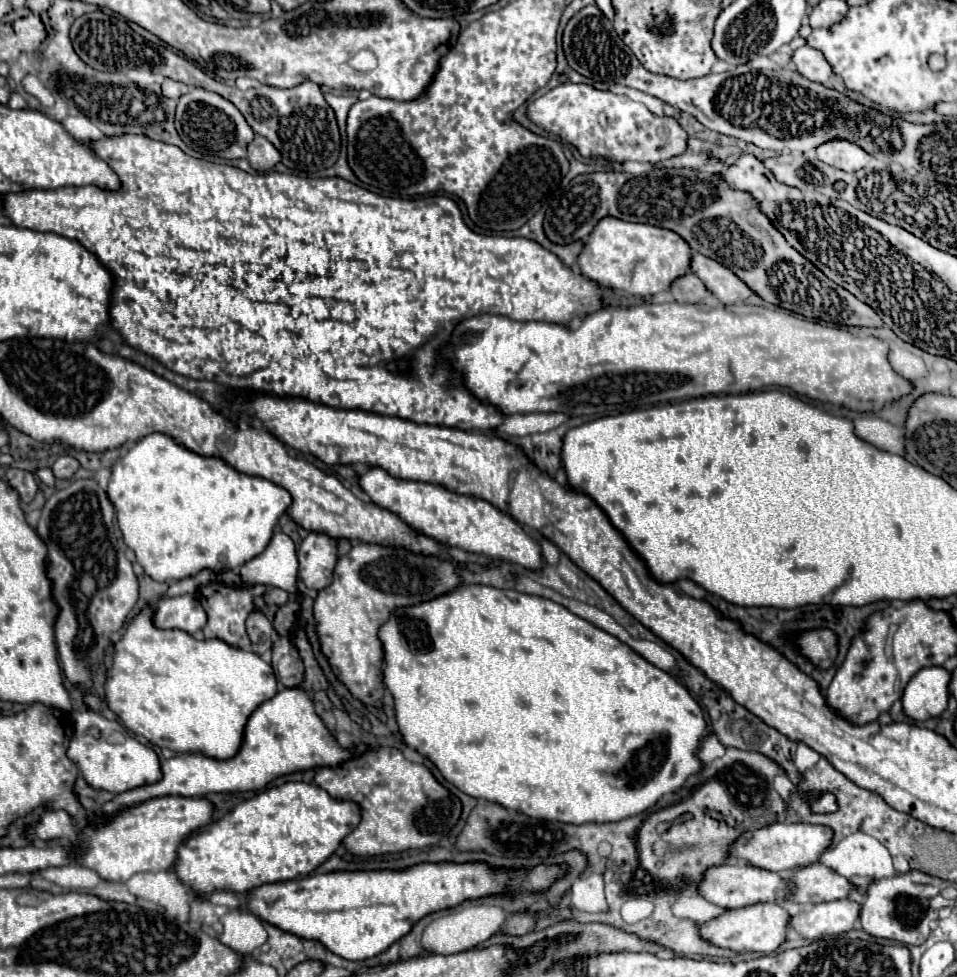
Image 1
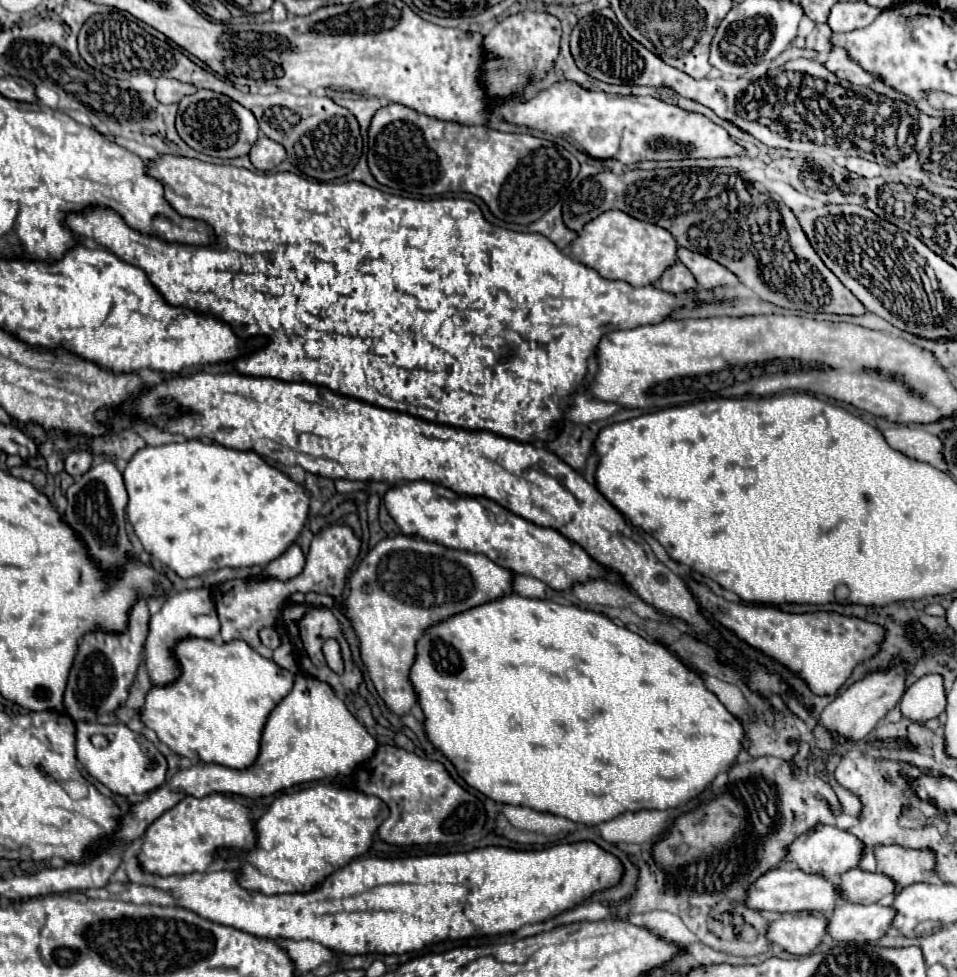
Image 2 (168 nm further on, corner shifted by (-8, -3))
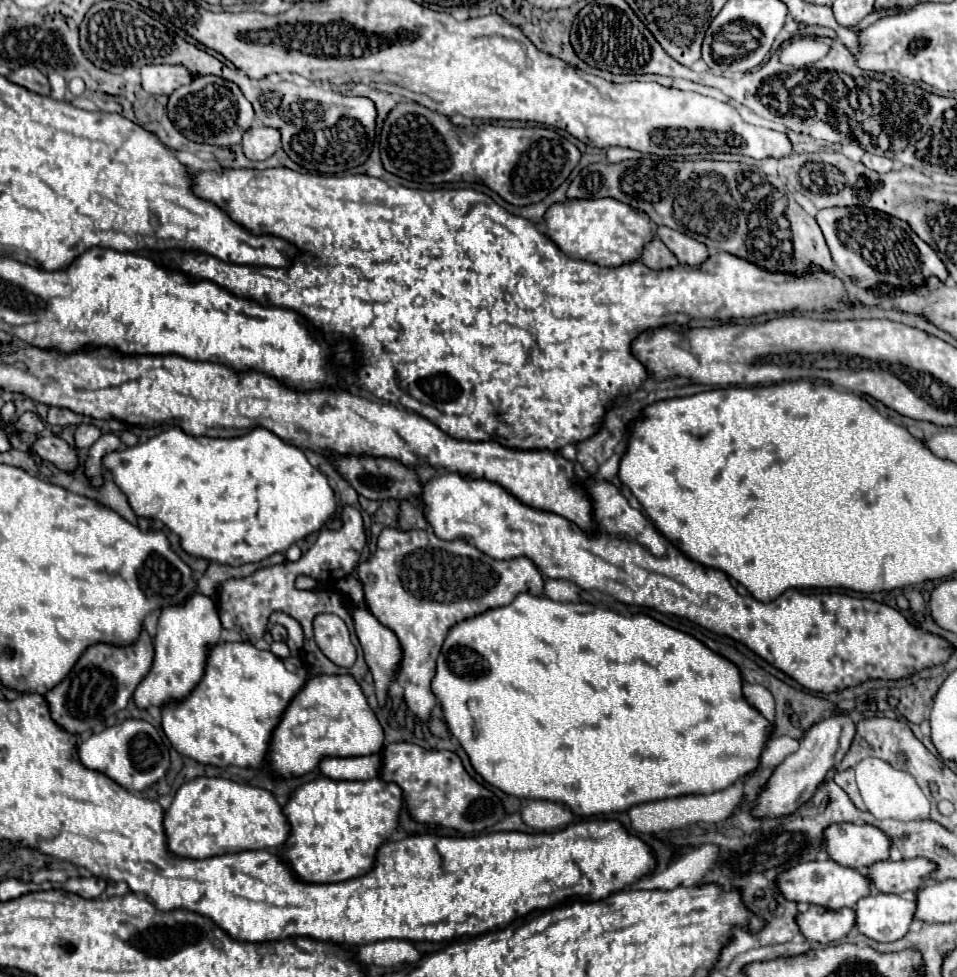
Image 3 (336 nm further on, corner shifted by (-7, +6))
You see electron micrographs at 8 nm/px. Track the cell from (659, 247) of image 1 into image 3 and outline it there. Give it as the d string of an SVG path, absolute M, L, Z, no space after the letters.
M613 198L597 200L567 200L553 204L545 214L547 236L567 254L579 260L587 260L599 266L617 268L641 260L643 248L655 238L655 224L645 212L629 208Z

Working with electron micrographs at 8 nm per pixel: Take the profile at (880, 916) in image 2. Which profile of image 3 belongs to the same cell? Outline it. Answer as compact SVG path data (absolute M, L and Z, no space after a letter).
M869 894L861 898L855 906L855 924L861 934L877 942L893 942L905 936L909 924L913 922L913 912L915 912L915 902L903 900L897 894Z

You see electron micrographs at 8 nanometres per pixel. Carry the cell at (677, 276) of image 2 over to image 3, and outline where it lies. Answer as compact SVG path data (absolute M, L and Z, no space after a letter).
M653 238L641 256L643 264L653 268L653 270L665 270L665 268L675 268L679 262L673 256L673 252L669 252L669 248L665 248L665 244L659 238Z

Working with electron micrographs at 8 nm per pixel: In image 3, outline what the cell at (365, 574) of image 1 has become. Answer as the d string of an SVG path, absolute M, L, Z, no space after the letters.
M385 528L377 540L377 550L365 562L357 566L357 574L373 574L375 580L363 580L363 594L367 610L389 630L395 632L399 646L403 650L403 658L399 662L399 672L395 680L403 686L403 698L409 710L421 720L429 718L431 708L437 704L431 692L431 678L435 672L437 652L441 650L441 640L445 640L445 632L449 628L469 616L477 616L489 608L505 606L519 592L529 592L533 596L543 594L543 576L535 568L529 558L511 558L511 560L493 560L487 554L471 546L465 540L439 540L433 532L427 530L397 530Z

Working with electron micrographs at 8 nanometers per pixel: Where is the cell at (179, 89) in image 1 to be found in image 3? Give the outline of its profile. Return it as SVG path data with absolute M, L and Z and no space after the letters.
M143 66L141 68L143 90L149 94L171 94L179 86L189 84L193 80L191 72L185 66Z

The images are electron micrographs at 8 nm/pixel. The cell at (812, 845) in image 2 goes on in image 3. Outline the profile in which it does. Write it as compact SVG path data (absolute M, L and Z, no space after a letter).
M831 824L823 830L821 850L841 866L867 870L869 864L887 860L889 838L869 824Z

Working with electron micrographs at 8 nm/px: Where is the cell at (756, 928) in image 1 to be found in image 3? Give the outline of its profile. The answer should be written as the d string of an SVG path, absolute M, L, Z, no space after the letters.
M809 906L809 910L797 914L797 926L799 926L799 932L809 942L829 944L829 942L841 940L855 926L853 910L851 908L829 910L821 906Z

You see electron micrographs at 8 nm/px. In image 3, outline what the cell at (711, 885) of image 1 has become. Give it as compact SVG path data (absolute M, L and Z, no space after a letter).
M813 860L813 862L797 864L797 866L789 868L789 870L779 872L775 884L777 884L779 894L785 900L817 904L817 906L823 906L823 908L829 908L829 910L837 910L837 908L843 908L843 906L853 908L853 904L861 896L867 896L869 890L871 890L871 884L869 884L867 876L863 876L861 872L851 870L851 868L841 868L833 860L825 860L825 862Z

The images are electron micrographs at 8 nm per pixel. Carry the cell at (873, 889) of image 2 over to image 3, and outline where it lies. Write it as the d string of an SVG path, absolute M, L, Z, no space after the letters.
M925 858L899 860L899 862L875 862L867 868L869 882L885 894L901 894L905 890L917 890L935 868Z

